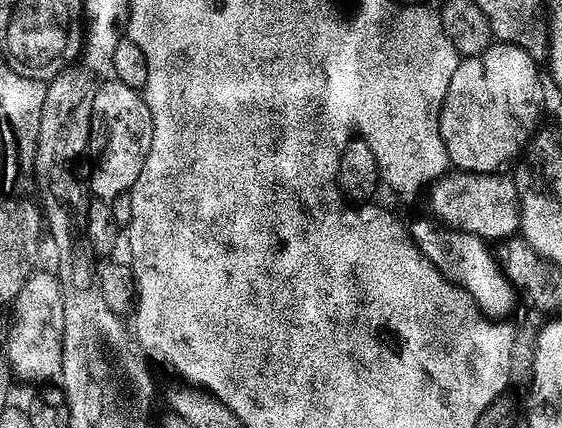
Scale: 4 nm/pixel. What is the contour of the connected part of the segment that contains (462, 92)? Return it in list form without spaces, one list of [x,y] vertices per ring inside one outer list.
[[[493,41],[481,54],[461,57],[440,104],[442,144],[455,169],[495,174],[532,141],[544,106],[544,86],[536,66],[537,59],[509,42]]]

